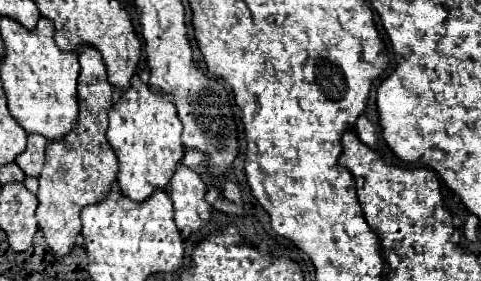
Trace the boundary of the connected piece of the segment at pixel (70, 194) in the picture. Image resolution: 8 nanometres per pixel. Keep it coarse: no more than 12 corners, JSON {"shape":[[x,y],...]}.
{"shape":[[97,48],[75,50],[79,120],[47,144],[37,222],[57,258],[83,206],[117,178],[105,136],[113,86]]}

